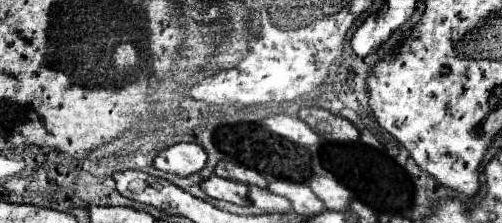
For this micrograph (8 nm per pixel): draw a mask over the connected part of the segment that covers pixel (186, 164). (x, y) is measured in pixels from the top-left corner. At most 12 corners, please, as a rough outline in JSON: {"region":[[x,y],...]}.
{"region":[[194,142],[160,152],[154,166],[192,176],[206,166],[206,150]]}

